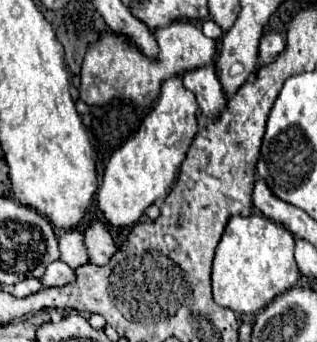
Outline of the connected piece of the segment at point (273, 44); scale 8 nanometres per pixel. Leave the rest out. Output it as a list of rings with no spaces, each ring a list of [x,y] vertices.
[[[266,27],[264,37],[260,41],[260,63],[270,63],[282,49],[284,49],[284,37],[276,29]]]

